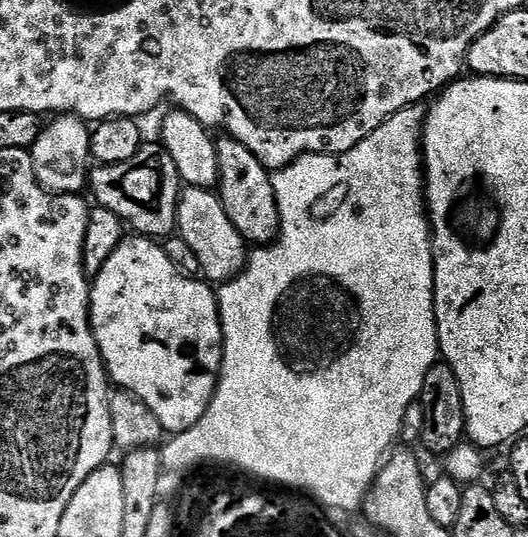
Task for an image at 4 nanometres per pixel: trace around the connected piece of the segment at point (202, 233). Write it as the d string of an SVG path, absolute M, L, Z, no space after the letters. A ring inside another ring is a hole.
M186 187L178 198L177 238L188 241L192 253L200 260L200 269L211 284L221 285L245 271L248 258L246 238L232 225L224 205L213 190L204 187Z

